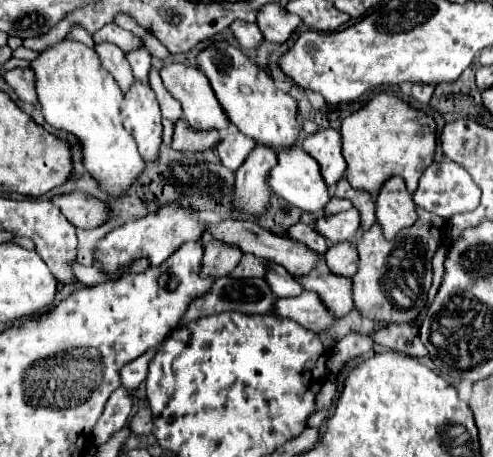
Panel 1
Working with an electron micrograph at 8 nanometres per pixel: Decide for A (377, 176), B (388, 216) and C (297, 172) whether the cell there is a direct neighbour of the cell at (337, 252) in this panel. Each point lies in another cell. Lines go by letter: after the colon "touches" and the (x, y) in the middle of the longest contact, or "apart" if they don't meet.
A: apart
B: apart
C: apart

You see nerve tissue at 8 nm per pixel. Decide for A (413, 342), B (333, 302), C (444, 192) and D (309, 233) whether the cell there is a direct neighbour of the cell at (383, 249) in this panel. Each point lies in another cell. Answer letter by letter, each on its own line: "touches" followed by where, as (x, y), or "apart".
A: touches (399, 323)
B: touches (352, 294)
C: touches (425, 210)
D: apart

